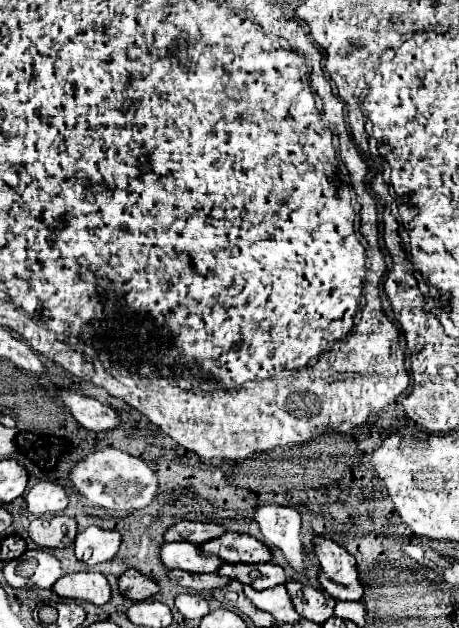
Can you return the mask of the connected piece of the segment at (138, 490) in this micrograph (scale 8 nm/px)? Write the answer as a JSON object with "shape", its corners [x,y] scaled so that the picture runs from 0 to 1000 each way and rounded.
{"shape":[[[227,713],[209,717],[205,723],[187,726],[183,732],[166,736],[157,742],[153,764],[161,777],[183,787],[200,803],[240,809],[240,812],[305,812],[318,809],[344,787],[344,761],[331,752],[331,745],[296,726],[283,726],[279,720]]]}

